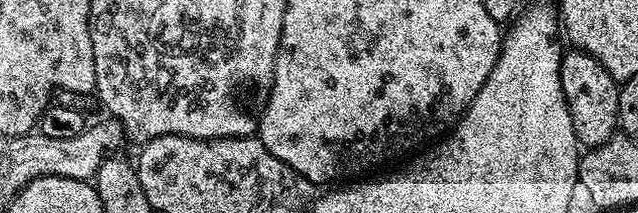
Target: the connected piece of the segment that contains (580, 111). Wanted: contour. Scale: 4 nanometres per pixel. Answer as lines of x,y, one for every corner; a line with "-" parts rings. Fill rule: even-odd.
578,49
568,50
564,54
559,76
567,102
567,115
573,117
575,136
584,148
600,147
617,131
620,84
605,69
605,65
601,65
601,61

